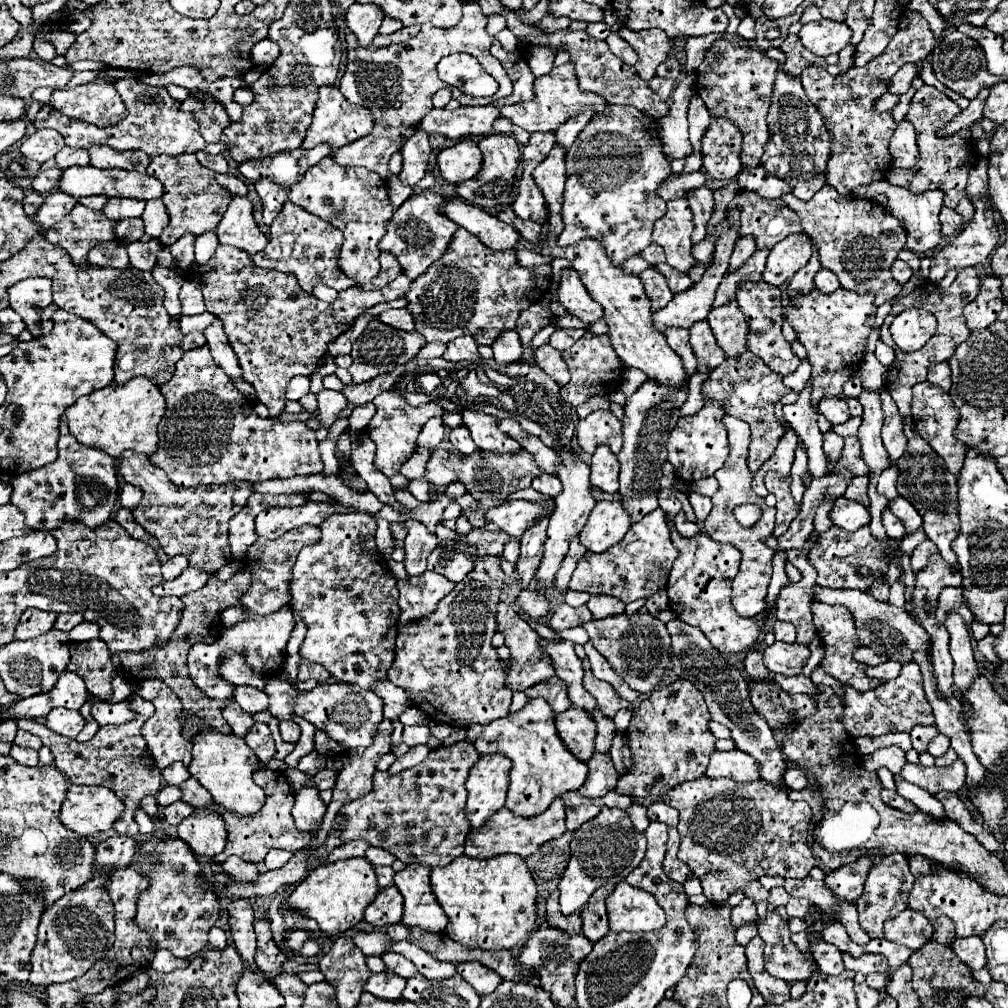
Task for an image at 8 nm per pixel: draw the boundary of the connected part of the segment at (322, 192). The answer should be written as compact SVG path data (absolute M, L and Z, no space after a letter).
M331 156L323 158L317 166L309 168L305 176L291 186L289 200L311 214L331 222L345 234L343 248L339 250L337 266L355 280L359 286L367 284L379 274L379 240L385 234L385 224L393 216L393 204L387 194L387 182L367 168L339 166Z

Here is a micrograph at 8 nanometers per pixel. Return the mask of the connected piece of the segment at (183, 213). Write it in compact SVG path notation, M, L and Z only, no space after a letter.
M161 154L157 158L151 158L147 174L161 180L161 184L165 186L163 202L167 206L171 222L163 230L163 234L159 238L159 242L163 246L175 244L183 234L199 236L203 232L215 230L217 224L221 222L231 198L233 198L231 192L225 192L225 188L221 188L215 182L213 170L199 164L195 154L181 154L181 156L165 156L165 154Z

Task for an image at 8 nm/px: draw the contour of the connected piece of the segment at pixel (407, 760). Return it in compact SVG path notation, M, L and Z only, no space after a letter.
M421 744L421 746L413 746L413 748L409 748L409 752L405 754L405 756L401 756L401 758L397 758L395 762L393 762L393 766L389 768L389 772L403 772L403 770L407 770L407 768L413 768L413 766L417 766L427 754L429 754L429 746L427 744Z

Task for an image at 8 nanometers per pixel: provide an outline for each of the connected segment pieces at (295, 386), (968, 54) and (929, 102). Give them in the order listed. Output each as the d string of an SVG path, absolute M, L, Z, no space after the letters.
M295 376L289 384L287 384L287 398L289 400L299 400L301 396L305 396L309 392L309 378L305 376Z
M957 30L947 34L937 44L937 48L931 52L931 66L941 84L945 84L947 88L951 88L953 92L957 92L969 100L973 100L981 88L991 88L993 84L1001 82L1001 76L993 76L987 72L987 62L985 62L981 46Z
M923 86L915 92L909 112L907 112L907 120L915 126L917 132L917 146L921 150L919 162L909 168L909 170L895 170L891 168L887 172L887 182L895 184L895 186L903 186L911 192L925 192L925 190L943 190L945 192L945 206L955 208L959 204L961 198L965 198L965 186L967 186L967 176L969 176L969 168L971 164L977 160L977 148L975 148L975 140L971 138L971 126L959 130L957 134L953 134L951 138L939 138L937 130L953 120L957 114L961 112L961 108L949 100L943 92L939 92L933 86Z

